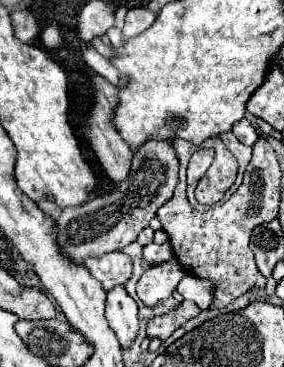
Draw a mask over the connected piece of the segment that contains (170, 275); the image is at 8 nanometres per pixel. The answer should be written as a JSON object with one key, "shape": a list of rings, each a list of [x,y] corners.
{"shape":[[[175,258],[159,264],[159,266],[151,266],[149,270],[143,272],[143,276],[137,282],[137,296],[149,304],[155,306],[157,302],[169,298],[173,294],[173,290],[177,288],[179,280],[185,276],[181,264],[177,264]]]}

